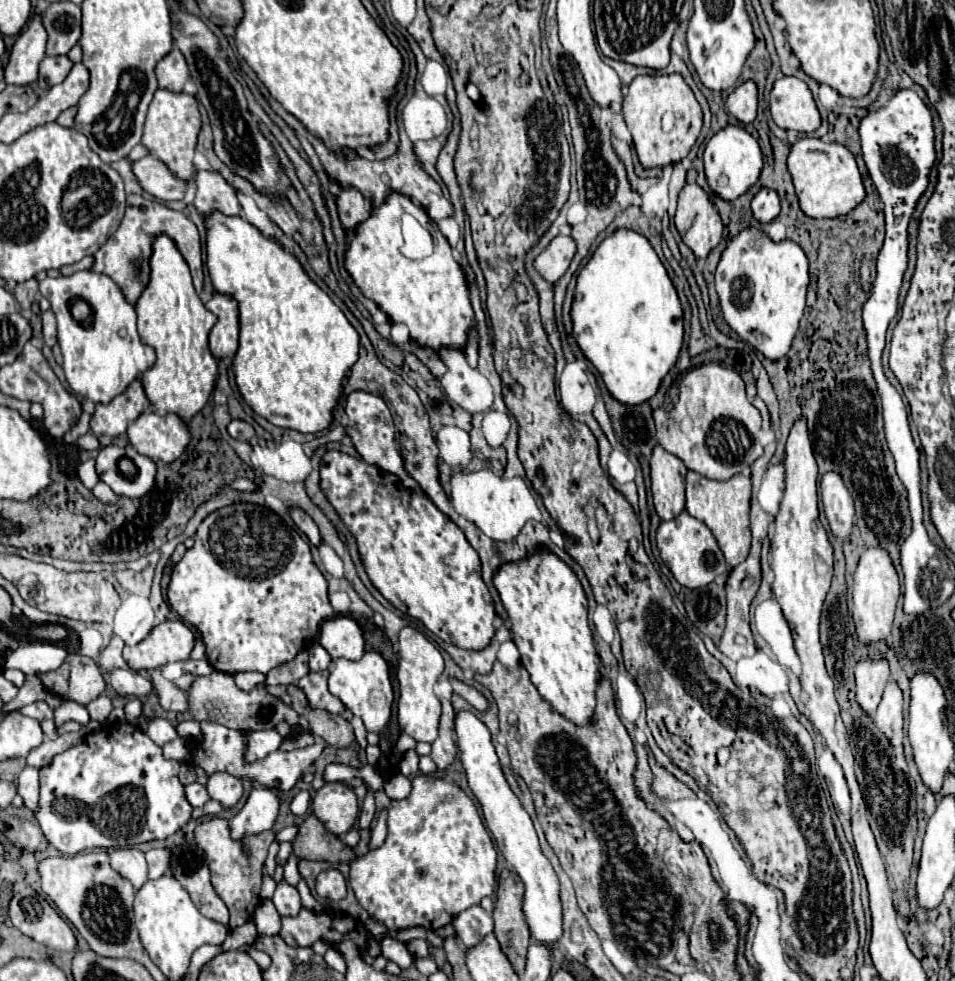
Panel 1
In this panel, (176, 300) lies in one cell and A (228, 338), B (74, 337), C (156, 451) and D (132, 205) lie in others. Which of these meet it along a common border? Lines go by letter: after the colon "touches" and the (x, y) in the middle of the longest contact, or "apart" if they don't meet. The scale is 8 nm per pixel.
A: touches (211, 329)
B: touches (143, 342)
C: touches (169, 413)
D: touches (180, 254)

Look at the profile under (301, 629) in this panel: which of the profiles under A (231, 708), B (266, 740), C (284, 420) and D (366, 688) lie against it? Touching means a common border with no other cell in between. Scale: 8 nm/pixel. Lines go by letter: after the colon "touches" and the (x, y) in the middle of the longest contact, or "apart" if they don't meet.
A: touches (224, 671)
B: apart
C: apart
D: apart

